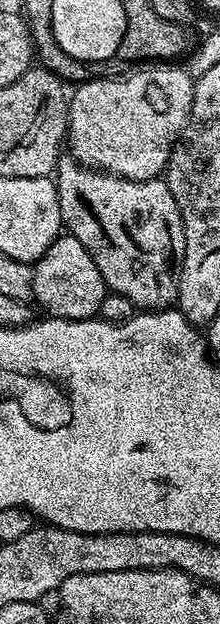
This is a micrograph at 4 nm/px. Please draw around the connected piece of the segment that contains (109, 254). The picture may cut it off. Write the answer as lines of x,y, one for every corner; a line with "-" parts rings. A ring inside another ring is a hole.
70,156
60,157
53,181
57,188
57,200
61,204
63,230
85,244
108,291
125,296
125,300
143,312
174,307
179,300
179,281
185,256
185,228
177,200
173,200
173,192
169,192
166,181
162,177
144,182
118,178
115,174
104,174
101,170
82,166

